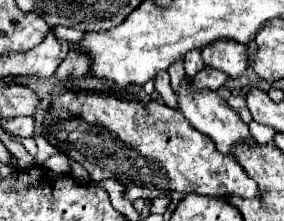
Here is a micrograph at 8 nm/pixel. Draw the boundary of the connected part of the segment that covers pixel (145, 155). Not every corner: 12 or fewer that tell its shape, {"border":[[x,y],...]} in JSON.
{"border":[[63,93],[37,131],[93,181],[259,197],[159,101]]}

